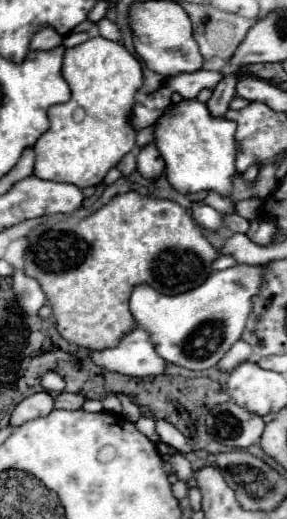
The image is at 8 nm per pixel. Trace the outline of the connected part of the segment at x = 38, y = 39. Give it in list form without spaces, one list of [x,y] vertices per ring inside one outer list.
[[[41,27],[35,35],[33,35],[33,39],[31,39],[31,49],[43,49],[43,51],[47,51],[47,49],[53,49],[53,47],[59,47],[63,43],[63,35],[59,35],[57,33],[57,29],[55,27]]]

